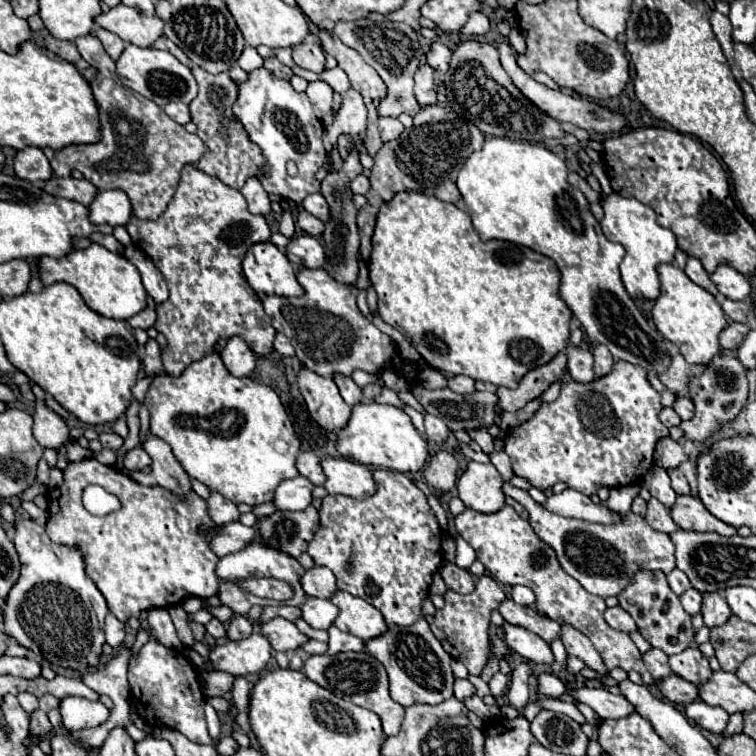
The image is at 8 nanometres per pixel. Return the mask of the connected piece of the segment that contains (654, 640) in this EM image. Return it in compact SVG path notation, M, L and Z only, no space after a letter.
M637 573L637 577L625 587L621 595L617 595L619 607L623 607L637 623L639 633L665 655L675 655L687 649L693 641L691 617L681 609L679 597L669 589L663 573Z

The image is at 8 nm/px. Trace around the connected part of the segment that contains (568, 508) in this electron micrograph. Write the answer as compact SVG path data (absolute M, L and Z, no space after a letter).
M565 489L559 495L547 497L547 501L543 503L543 507L547 511L551 511L551 513L561 515L561 517L575 517L575 519L593 521L593 523L617 521L617 517L613 517L611 509L595 505L587 495L577 493L573 489Z

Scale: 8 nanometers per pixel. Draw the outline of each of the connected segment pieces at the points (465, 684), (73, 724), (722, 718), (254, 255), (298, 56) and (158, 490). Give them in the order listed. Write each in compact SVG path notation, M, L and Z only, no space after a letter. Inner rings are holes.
M455 679L453 694L459 700L471 697L476 694L476 689L468 679Z
M65 697L61 701L63 725L67 729L87 729L107 721L109 709L99 701L89 701L81 697Z
M693 701L685 707L685 713L689 719L693 719L699 727L713 731L715 735L719 735L727 721L729 721L729 713L723 707L711 707L703 701Z
M269 241L253 245L253 249L249 249L243 261L243 271L249 285L259 295L279 295L279 297L303 295L303 287L299 285L287 255L281 253Z
M301 43L293 47L293 61L303 67L309 69L313 73L321 73L325 69L325 55L319 43Z
M95 457L69 461L63 469L65 483L57 489L47 491L49 501L49 521L47 521L47 535L55 545L65 545L77 549L85 557L85 571L97 589L103 593L109 611L123 623L129 617L139 617L143 609L151 607L175 607L181 605L185 597L199 597L207 599L219 593L221 579L215 575L215 565L219 557L211 549L211 535L209 531L217 525L211 521L207 513L207 501L201 499L195 491L189 491L183 499L175 493L167 491L165 487L143 487L133 481L129 475L99 463ZM87 485L99 485L115 493L121 501L121 509L117 513L109 513L105 517L91 515L83 503L81 493Z

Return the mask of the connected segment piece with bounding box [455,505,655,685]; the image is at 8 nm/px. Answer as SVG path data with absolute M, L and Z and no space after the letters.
M505 505L501 511L491 513L491 515L483 515L473 509L465 509L461 515L455 517L455 529L475 549L477 559L487 567L487 571L491 573L493 579L497 579L503 585L525 585L525 587L533 589L533 593L537 597L535 609L541 615L545 615L553 621L559 621L559 623L567 623L567 625L579 629L583 635L587 635L593 641L595 649L601 653L601 657L609 669L613 669L613 667L623 667L625 671L635 669L641 673L645 685L653 685L655 679L641 663L641 653L635 647L635 643L631 641L631 637L627 633L617 631L607 625L607 621L603 617L603 613L607 609L605 599L587 593L577 579L569 577L563 571L563 567L559 565L555 551L535 535L529 521L521 519L513 507Z

